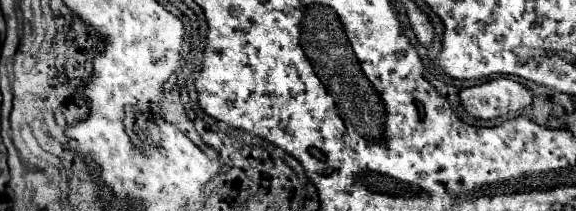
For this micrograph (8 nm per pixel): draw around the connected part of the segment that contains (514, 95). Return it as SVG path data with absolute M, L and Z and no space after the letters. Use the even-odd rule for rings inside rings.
M495 78L489 82L483 82L481 86L471 86L469 90L461 90L461 102L465 110L483 120L507 116L509 112L523 110L531 104L533 96L531 92L511 80L511 78Z

